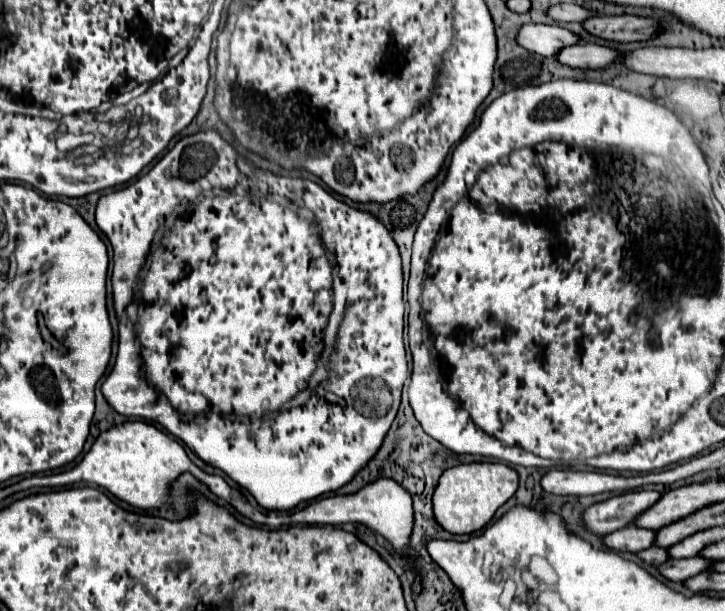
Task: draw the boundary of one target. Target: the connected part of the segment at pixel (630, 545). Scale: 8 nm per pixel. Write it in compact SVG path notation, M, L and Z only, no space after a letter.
M626 526L624 530L616 530L604 538L604 544L616 552L640 552L652 546L656 538L656 530Z

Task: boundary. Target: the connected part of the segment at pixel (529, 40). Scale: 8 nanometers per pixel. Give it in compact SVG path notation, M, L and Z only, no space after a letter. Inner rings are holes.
M526 24L520 28L518 44L530 52L542 56L556 56L562 48L574 46L580 42L580 36L558 26L558 24Z

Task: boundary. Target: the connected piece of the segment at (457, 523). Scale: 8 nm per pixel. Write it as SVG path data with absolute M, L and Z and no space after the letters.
M474 462L448 468L438 482L434 492L434 516L438 524L452 534L472 534L482 530L492 520L496 510L516 492L518 472L506 464L496 462Z

